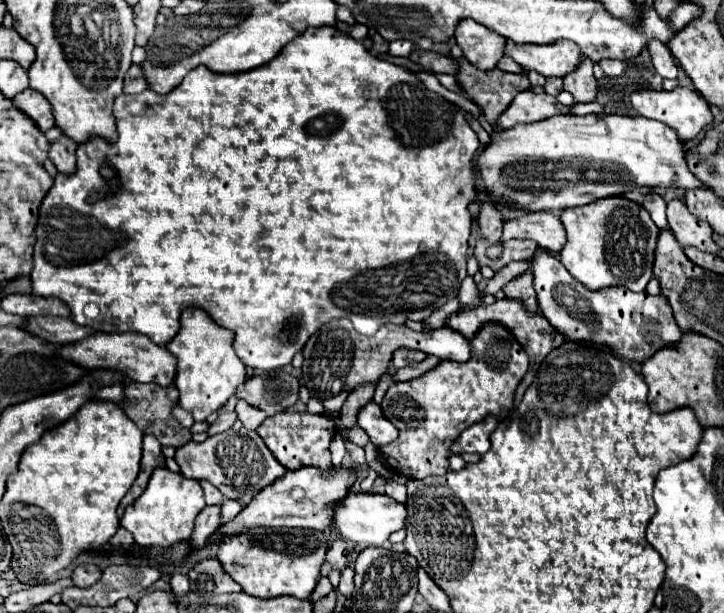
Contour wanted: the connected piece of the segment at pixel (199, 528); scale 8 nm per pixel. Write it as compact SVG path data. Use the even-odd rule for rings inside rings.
M205 507L199 517L195 519L195 529L191 533L191 549L201 549L205 547L205 543L209 541L209 537L217 531L217 523L219 523L219 507Z

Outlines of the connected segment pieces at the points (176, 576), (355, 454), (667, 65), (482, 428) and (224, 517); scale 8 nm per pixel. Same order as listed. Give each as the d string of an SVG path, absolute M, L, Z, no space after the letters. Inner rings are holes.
M173 573L169 583L171 583L171 589L173 589L177 595L189 593L189 577L187 577L187 575L183 575L183 573Z
M345 439L345 445L347 445L347 451L349 451L353 463L355 463L357 467L365 467L365 453L363 453L363 449L357 447L357 445L353 445L353 443L349 443L347 439Z
M651 41L647 49L651 51L651 59L653 59L655 71L657 71L661 77L677 79L677 65L675 65L675 59L673 59L673 55L671 55L669 47L667 47L667 45L663 45L663 43Z
M487 417L485 421L481 423L475 423L471 425L469 429L465 429L451 445L449 449L449 457L451 455L461 455L461 453L487 453L491 443L489 443L489 437L491 433L497 429L497 419L495 417Z
M231 499L225 500L221 506L221 521L218 528L232 521L241 511L241 509L242 506L238 501Z

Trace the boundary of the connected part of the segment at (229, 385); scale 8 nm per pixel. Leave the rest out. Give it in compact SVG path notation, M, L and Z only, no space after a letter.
M189 307L181 313L181 329L167 343L167 349L177 357L177 377L175 387L179 389L179 407L193 413L195 421L205 421L213 411L217 411L235 389L245 381L245 365L233 349L233 331L227 331L199 307Z

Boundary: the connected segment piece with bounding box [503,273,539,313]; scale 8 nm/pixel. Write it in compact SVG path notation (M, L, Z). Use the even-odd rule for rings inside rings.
M525 273L519 279L513 279L511 283L507 283L507 287L503 287L505 297L515 299L525 303L527 311L539 313L539 305L537 305L537 297L535 297L535 289L533 289L533 275Z

